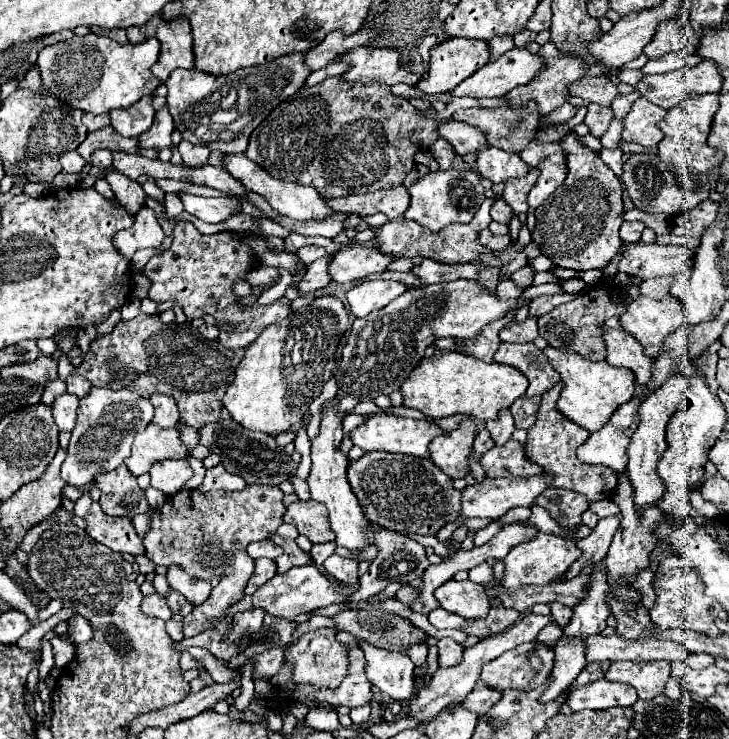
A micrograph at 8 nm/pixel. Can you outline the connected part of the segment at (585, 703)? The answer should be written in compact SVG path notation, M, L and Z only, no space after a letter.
M598 679L584 687L574 687L568 693L566 703L572 711L582 709L610 709L610 707L630 707L638 699L634 687L626 687L624 683L610 683L608 679Z

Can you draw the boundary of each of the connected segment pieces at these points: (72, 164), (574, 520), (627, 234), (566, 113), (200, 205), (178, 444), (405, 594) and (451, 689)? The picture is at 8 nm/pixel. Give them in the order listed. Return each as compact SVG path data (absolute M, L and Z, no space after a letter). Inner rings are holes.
M76 151L62 153L60 163L62 163L62 173L78 173L84 167L84 159Z
M558 487L546 489L536 499L536 503L542 505L546 511L550 511L550 515L562 527L580 525L582 513L588 509L588 499L584 495L578 495L576 491L570 489L558 489Z
M624 221L624 225L622 225L622 239L626 243L636 243L636 241L640 241L640 233L644 229L646 229L646 225L640 223L640 221L634 221L634 223L626 223Z
M564 103L562 107L554 109L550 115L544 115L544 117L540 119L540 123L566 123L566 121L570 121L574 115L576 115L576 107L572 107L570 103Z
M180 193L184 201L184 211L190 215L206 221L206 223L220 223L226 221L228 217L234 217L242 213L242 203L240 199L226 199L226 197L196 197L188 193Z
M148 425L148 429L134 439L132 455L124 461L134 475L148 473L156 461L164 459L184 459L188 455L186 445L176 429L160 429Z
M402 585L396 593L396 599L404 605L410 605L410 603L414 603L414 599L418 599L418 589L412 585Z
M526 613L522 617L522 621L514 623L514 627L508 627L506 631L498 633L498 635L492 635L492 637L484 637L480 639L474 647L468 647L464 651L464 659L458 667L440 667L434 675L432 675L432 681L428 687L420 687L420 691L412 697L410 701L410 715L420 719L420 721L430 721L432 717L436 717L448 703L460 703L464 699L464 695L468 695L474 687L474 683L478 681L478 675L480 675L480 669L482 669L482 663L488 663L496 657L500 657L504 651L510 651L522 643L532 643L536 641L536 635L540 633L540 629L544 629L546 625L550 623L550 617L546 615L534 615L534 613Z

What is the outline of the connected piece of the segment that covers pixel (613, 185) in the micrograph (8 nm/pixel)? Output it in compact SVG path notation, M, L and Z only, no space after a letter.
M568 131L558 143L566 155L568 175L564 183L536 209L532 241L536 241L542 253L558 267L574 271L602 269L622 245L618 235L624 213L620 179L608 169L596 151L588 149L578 139L574 131Z

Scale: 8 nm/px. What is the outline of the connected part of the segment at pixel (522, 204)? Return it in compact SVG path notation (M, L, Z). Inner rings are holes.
M534 167L534 169L528 171L526 177L522 177L522 179L510 179L510 183L506 183L502 199L512 207L514 213L526 213L528 211L526 195L534 187L538 175L540 175L540 171Z

